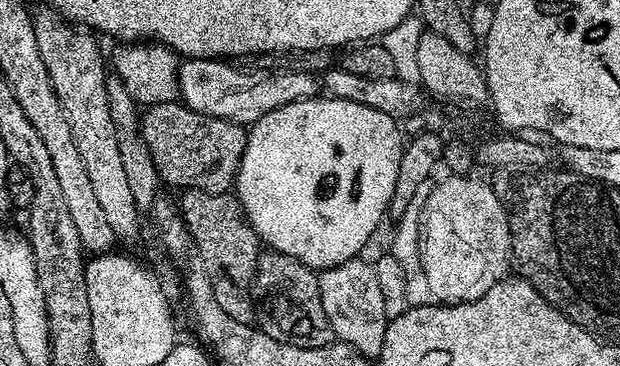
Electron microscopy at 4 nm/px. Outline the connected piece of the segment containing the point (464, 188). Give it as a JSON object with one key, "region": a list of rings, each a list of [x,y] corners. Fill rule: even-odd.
{"region":[[[449,174],[423,198],[420,263],[431,296],[445,305],[477,301],[507,276],[511,266],[512,236],[504,205],[489,182],[474,178]]]}

